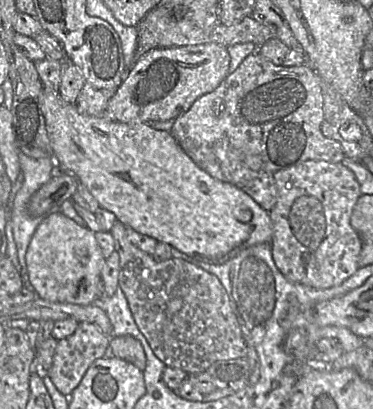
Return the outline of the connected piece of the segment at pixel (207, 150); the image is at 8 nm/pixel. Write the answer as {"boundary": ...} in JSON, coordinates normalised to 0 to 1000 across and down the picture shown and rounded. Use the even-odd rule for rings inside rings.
{"boundary":[[[692,130],[673,132],[662,137],[627,174],[617,176],[576,220],[534,237],[507,269],[477,284],[466,296],[456,325],[499,377],[539,413],[582,440],[630,452],[673,479],[705,511],[724,516],[743,491],[745,465],[735,440],[735,425],[743,418],[796,403],[820,391],[863,391],[890,399],[914,399],[920,389],[930,386],[917,355],[906,345],[877,337],[863,328],[861,306],[869,291],[869,244],[861,198],[863,193],[855,183],[820,156],[810,161],[767,164],[761,159],[737,159],[727,149],[697,137]],[[665,379],[697,381],[702,389],[702,403],[686,416],[668,411],[660,401],[660,384]]]}

